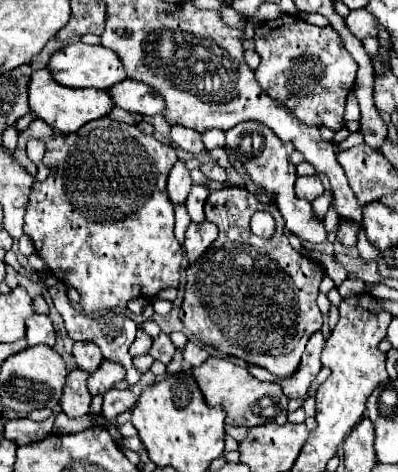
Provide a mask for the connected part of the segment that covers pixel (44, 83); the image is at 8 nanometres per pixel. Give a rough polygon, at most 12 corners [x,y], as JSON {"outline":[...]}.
{"outline":[[30,75],[28,105],[62,133],[112,109],[106,91],[62,87]]}

